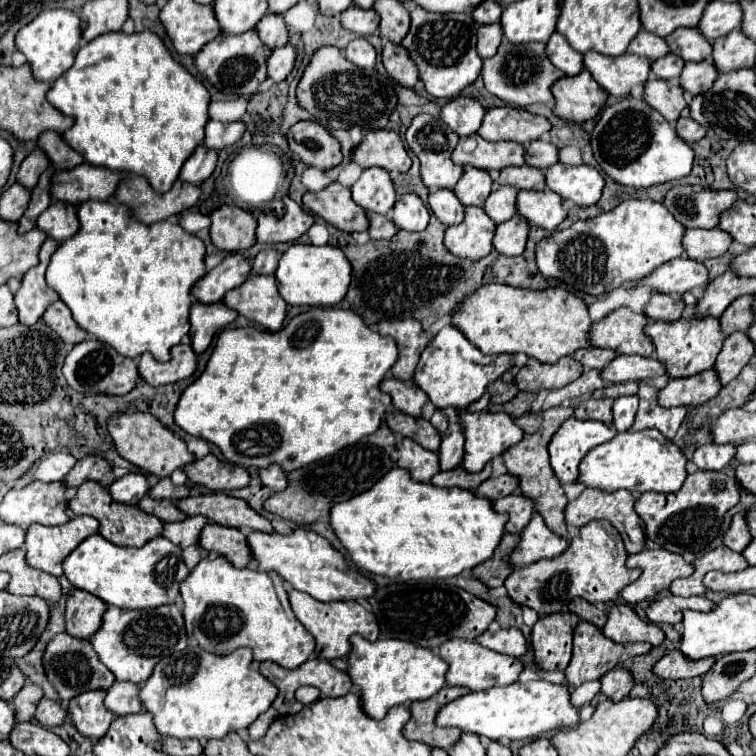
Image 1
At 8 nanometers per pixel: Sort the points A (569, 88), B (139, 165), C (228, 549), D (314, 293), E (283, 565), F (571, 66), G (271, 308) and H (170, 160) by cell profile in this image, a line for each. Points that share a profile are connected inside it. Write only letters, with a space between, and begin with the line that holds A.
A
B H
C
D
E
F
G

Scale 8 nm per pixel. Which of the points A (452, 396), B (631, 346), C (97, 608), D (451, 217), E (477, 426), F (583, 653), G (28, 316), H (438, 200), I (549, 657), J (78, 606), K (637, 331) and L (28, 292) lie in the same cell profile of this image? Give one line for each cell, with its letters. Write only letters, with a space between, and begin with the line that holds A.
A
B K
C J
D H
E
F
G L
I

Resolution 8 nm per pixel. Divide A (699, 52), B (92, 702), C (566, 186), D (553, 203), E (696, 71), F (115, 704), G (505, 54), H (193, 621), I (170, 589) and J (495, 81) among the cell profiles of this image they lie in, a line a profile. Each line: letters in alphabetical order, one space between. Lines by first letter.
A
B
C
D
E
F
G J
H
I

